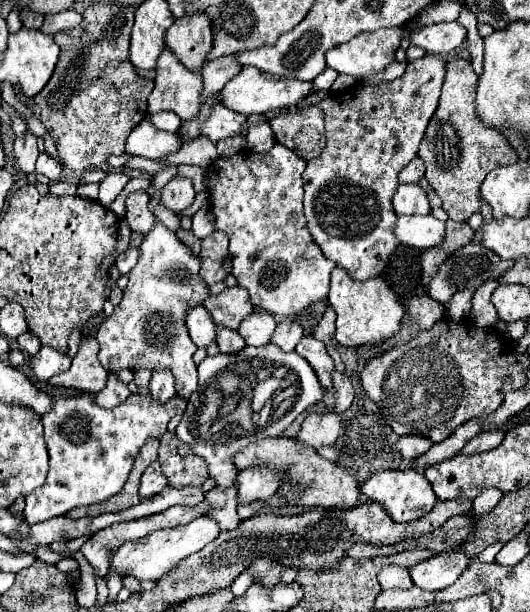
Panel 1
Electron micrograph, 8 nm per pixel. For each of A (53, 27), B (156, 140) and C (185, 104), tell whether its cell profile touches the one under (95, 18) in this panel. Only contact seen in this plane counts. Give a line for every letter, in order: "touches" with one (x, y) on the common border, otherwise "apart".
A: touches (70, 29)
B: touches (131, 131)
C: touches (148, 97)

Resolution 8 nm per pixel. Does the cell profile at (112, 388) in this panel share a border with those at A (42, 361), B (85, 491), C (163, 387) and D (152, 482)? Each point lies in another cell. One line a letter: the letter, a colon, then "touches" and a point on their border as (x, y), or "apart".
A: apart
B: touches (108, 407)
C: apart
D: apart

